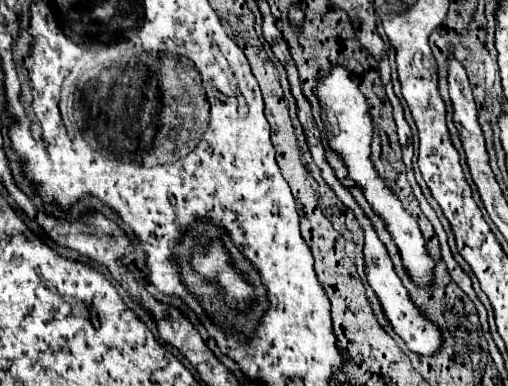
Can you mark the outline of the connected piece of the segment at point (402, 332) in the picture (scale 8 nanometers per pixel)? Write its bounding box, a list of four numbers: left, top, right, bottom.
[364,233,444,355]

